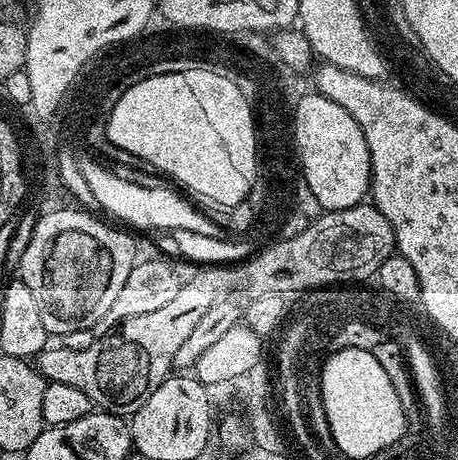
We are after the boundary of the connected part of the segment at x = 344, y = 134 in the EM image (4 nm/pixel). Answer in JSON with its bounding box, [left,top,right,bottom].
[291,92,373,211]

